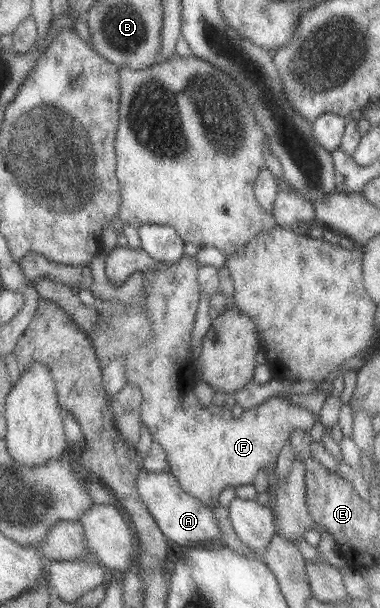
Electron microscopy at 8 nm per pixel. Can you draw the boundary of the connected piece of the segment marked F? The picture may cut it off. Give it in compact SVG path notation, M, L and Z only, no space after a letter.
M183 254L175 263L161 263L156 269L143 272L142 305L122 307L118 314L98 321L87 338L93 345L100 367L112 360L122 360L126 383L136 386L141 392L140 420L148 428L151 442L158 444L165 452L166 469L178 481L182 491L205 505L214 506L220 491L226 486L251 485L260 469L269 467L274 470L276 457L284 442L289 440L294 430L308 431L314 424L314 416L304 407L287 402L282 396L270 397L257 407L242 411L239 418L232 417L228 408L204 407L196 400L192 394L196 376L192 368L194 360L189 356L189 344L199 296L196 281L198 267L194 256Z

